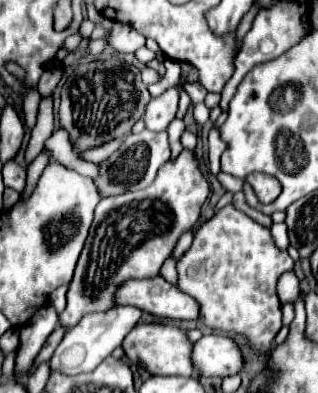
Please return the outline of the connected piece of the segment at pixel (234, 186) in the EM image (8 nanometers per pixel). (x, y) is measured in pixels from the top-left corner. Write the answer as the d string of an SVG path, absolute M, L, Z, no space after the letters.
M218 173L218 181L220 181L222 187L224 187L226 191L230 191L230 193L238 193L238 191L242 191L242 187L244 187L244 179L238 179L238 177L228 175L228 173Z

